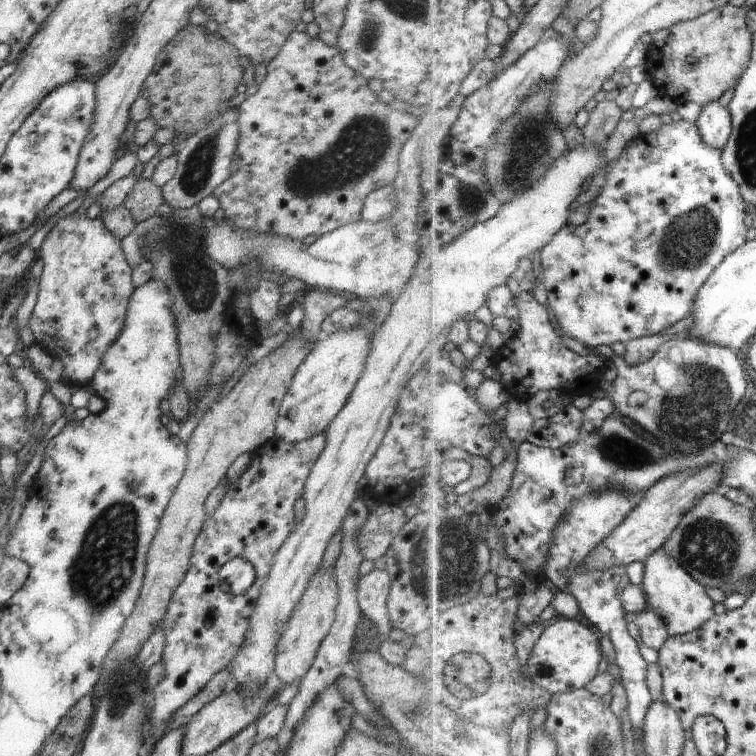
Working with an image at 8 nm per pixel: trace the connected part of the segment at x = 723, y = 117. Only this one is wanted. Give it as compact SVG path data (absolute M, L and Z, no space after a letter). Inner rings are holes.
M712 102L703 108L697 121L702 139L708 146L724 151L733 134L732 112L729 106L720 106L719 102Z

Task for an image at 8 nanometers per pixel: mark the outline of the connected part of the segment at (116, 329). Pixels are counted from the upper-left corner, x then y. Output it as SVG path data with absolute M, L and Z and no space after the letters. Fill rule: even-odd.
M78 213L60 218L46 234L37 258L44 261L44 272L39 278L39 289L34 312L28 320L36 344L49 348L64 365L64 372L72 382L88 385L100 368L102 356L122 334L126 322L128 300L134 294L131 282L131 267L127 264L121 240L104 226L99 219L91 220Z

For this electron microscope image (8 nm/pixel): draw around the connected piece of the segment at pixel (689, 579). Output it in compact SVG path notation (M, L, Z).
M666 548L650 556L645 566L642 585L649 597L649 605L666 620L671 636L685 636L701 630L717 614L717 604L710 598L708 590Z

